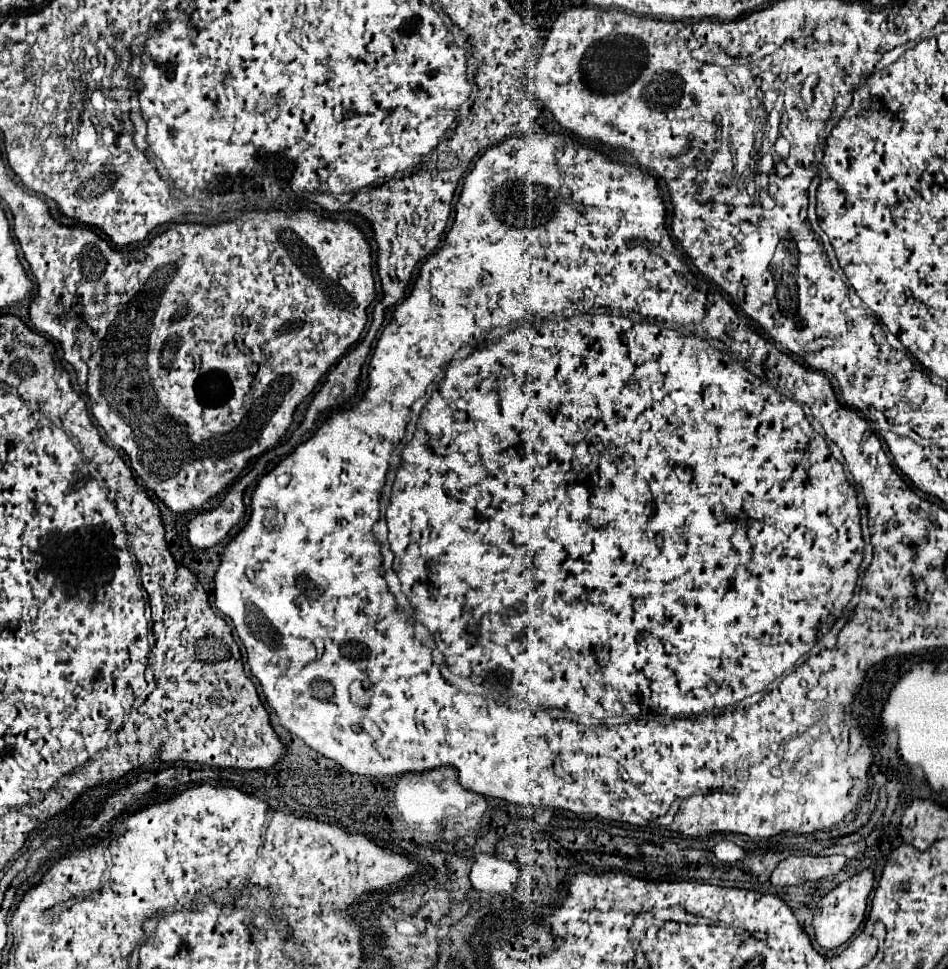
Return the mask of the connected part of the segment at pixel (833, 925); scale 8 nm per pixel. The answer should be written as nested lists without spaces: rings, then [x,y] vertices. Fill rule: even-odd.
[[[867,867],[843,883],[839,883],[835,889],[831,889],[815,907],[815,917],[813,917],[813,927],[815,927],[815,937],[823,949],[835,949],[843,945],[863,923],[865,919],[865,909],[867,909],[867,897],[873,889],[873,869]]]

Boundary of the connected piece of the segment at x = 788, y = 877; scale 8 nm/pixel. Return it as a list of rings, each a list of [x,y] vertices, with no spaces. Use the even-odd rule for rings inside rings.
[[[791,855],[775,867],[775,871],[771,873],[771,883],[777,887],[777,885],[799,885],[805,881],[817,881],[839,873],[845,867],[845,863],[847,863],[845,855],[829,855],[829,857]]]

